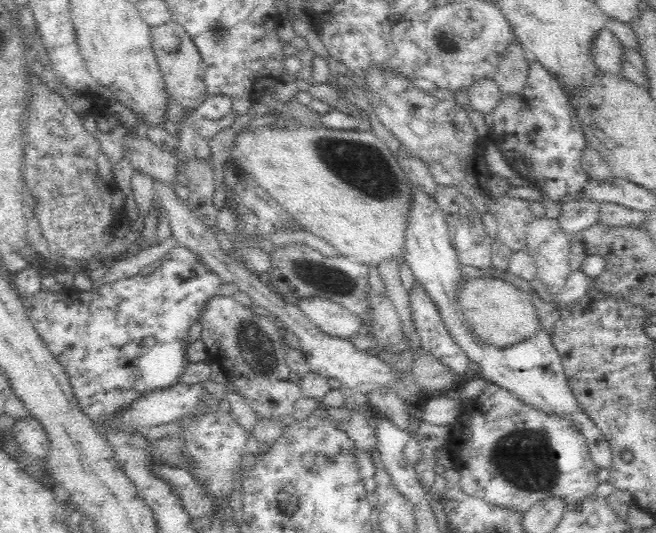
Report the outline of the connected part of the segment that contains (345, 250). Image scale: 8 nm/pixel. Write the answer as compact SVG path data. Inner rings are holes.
M265 125L259 127L255 131L247 131L243 128L239 130L234 138L234 144L232 144L232 152L230 159L234 160L241 171L244 171L244 175L252 175L256 183L258 183L276 202L282 205L282 208L296 219L301 225L303 230L309 230L312 234L323 238L332 245L334 250L338 250L340 255L350 257L354 261L360 264L365 264L367 267L372 265L375 268L384 262L384 260L390 260L397 256L400 260L400 264L404 261L402 254L404 253L404 228L408 222L408 212L410 212L410 198L412 198L412 181L408 179L408 176L404 174L400 164L398 164L398 153L392 153L386 144L382 141L382 138L376 137L372 130L363 131L359 129L354 130L336 130L322 127L304 127L304 126L292 126L291 128L274 128L272 125Z

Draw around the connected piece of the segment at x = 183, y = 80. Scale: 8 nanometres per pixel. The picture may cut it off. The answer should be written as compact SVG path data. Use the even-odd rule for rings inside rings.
M170 20L165 24L151 27L151 30L151 46L154 48L153 52L169 97L176 100L180 107L190 112L196 111L196 108L208 98L204 87L204 73L208 65L202 61L192 38L178 22Z

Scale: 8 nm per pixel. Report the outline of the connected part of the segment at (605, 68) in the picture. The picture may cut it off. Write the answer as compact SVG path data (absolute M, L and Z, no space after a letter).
M604 28L593 40L591 49L596 67L604 74L621 74L623 46Z

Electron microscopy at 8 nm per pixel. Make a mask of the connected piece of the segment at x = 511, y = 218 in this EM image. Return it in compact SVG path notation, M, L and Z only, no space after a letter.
M506 195L494 201L496 237L512 252L526 249L526 224L535 218L527 200Z

